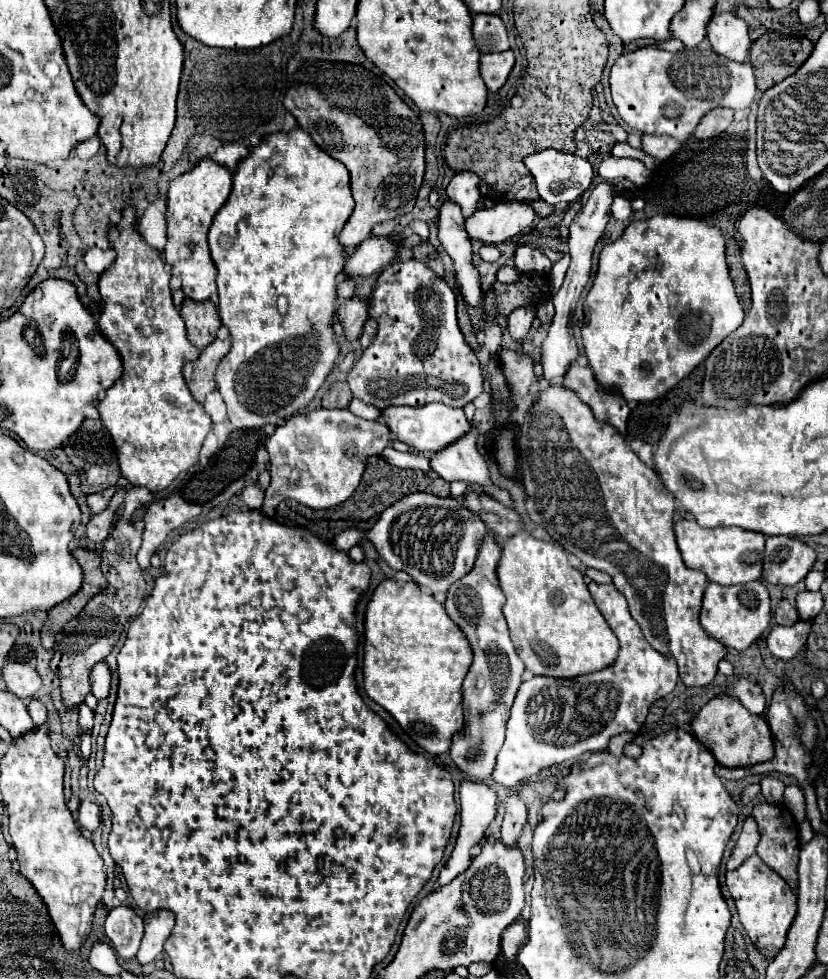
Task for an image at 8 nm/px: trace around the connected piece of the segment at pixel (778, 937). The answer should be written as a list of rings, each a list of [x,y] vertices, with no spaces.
[[[752,855],[738,869],[726,873],[726,885],[736,903],[738,919],[754,947],[766,957],[776,957],[776,953],[780,953],[786,941],[786,933],[798,909],[796,895],[792,893],[788,883],[776,871],[768,869],[768,865],[764,865],[758,855]]]

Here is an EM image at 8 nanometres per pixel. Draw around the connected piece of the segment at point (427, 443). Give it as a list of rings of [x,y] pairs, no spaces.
[[[428,403],[424,407],[410,407],[410,405],[400,405],[400,407],[388,407],[382,411],[382,421],[388,425],[388,429],[392,431],[392,435],[400,441],[404,441],[406,445],[410,445],[412,449],[420,451],[420,453],[436,453],[442,447],[446,447],[448,443],[456,441],[458,437],[462,437],[464,433],[468,433],[470,425],[464,417],[462,409],[456,407],[448,407],[444,403]]]

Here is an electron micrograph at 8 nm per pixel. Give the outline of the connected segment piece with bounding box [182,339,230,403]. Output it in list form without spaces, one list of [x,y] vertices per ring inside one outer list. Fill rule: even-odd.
[[[216,339],[216,341],[212,341],[208,347],[204,347],[200,351],[200,357],[196,361],[184,365],[184,371],[182,371],[184,379],[188,383],[188,389],[190,389],[192,397],[198,403],[204,403],[206,395],[216,389],[214,373],[216,373],[218,361],[228,351],[230,351],[230,341],[228,339],[224,339],[224,341]]]

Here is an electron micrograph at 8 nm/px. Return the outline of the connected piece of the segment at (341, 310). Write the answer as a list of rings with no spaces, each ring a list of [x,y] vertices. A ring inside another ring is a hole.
[[[344,299],[344,301],[338,301],[338,319],[344,327],[344,335],[350,343],[354,343],[360,333],[362,333],[362,325],[364,321],[368,319],[368,301],[364,299]]]

